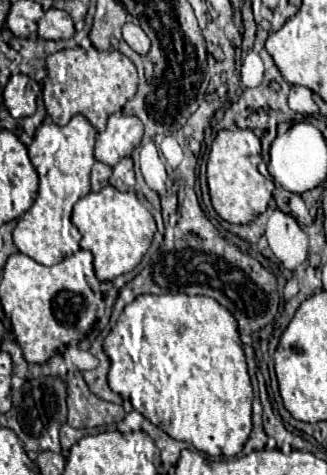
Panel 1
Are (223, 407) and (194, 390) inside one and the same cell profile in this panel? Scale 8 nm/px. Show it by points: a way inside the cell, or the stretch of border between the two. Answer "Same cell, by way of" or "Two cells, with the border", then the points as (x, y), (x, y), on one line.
Same cell, by way of (208, 400)

